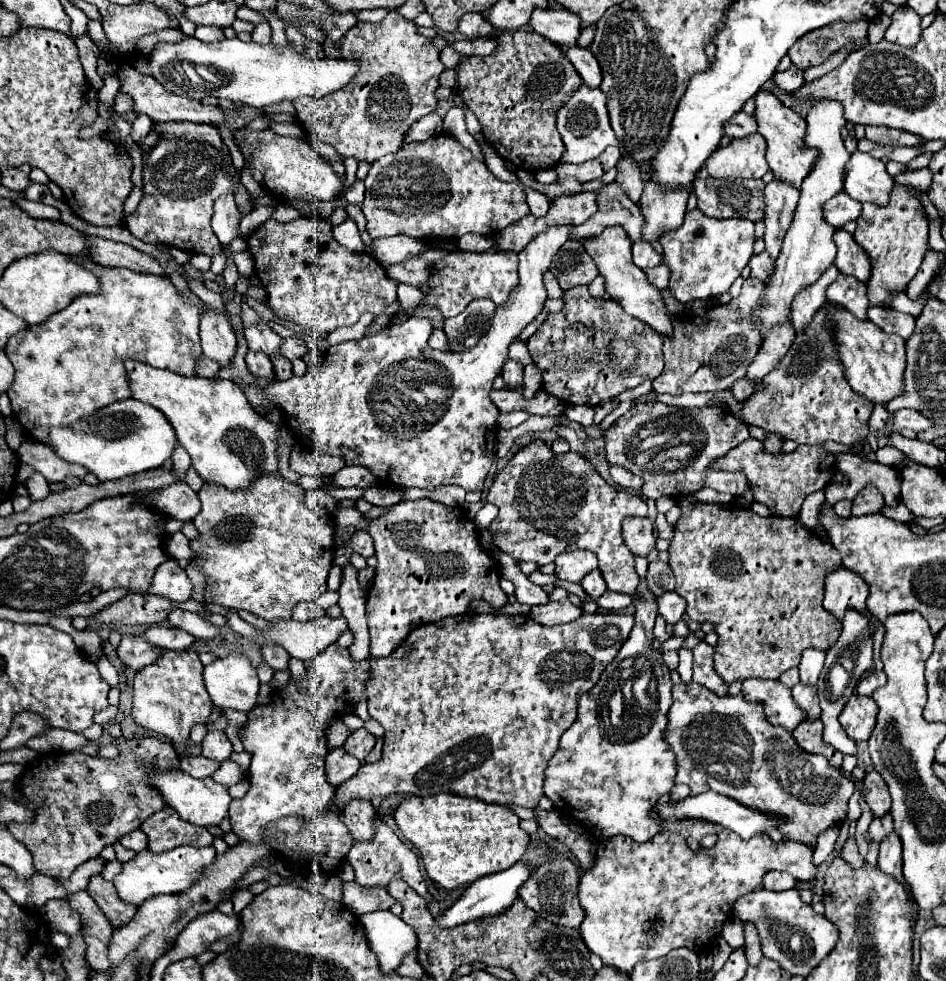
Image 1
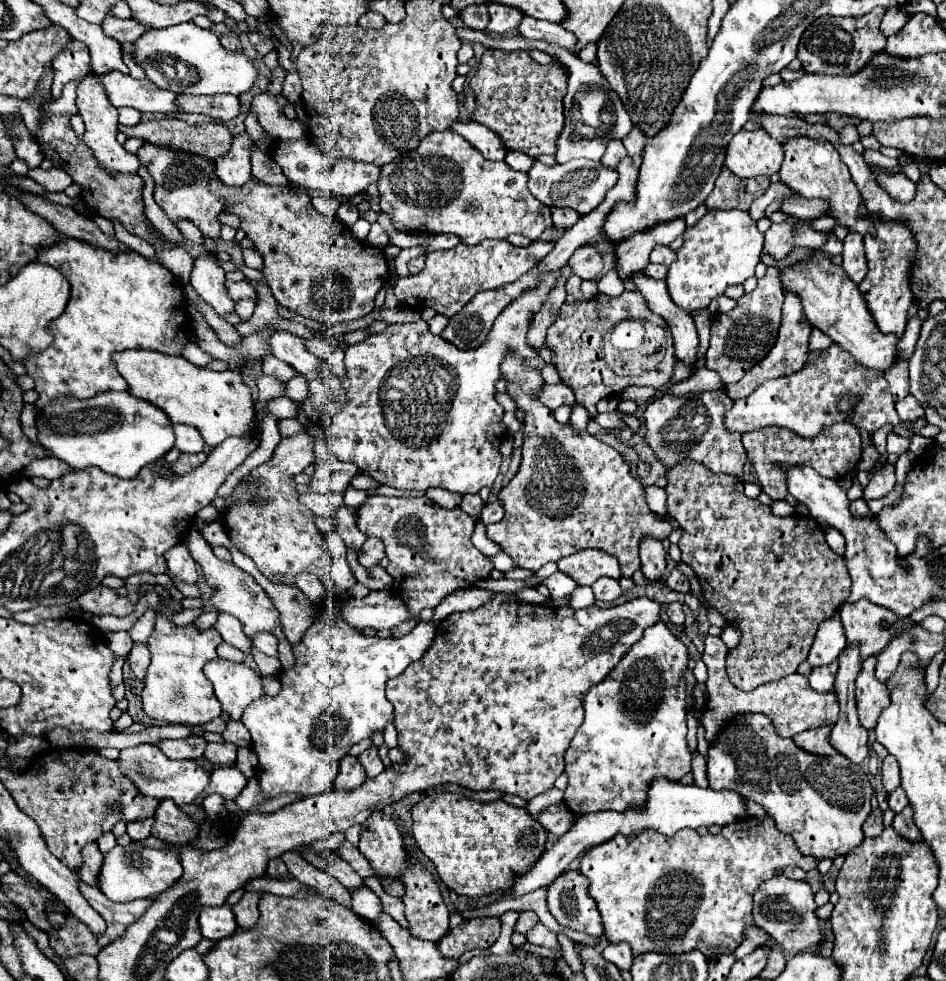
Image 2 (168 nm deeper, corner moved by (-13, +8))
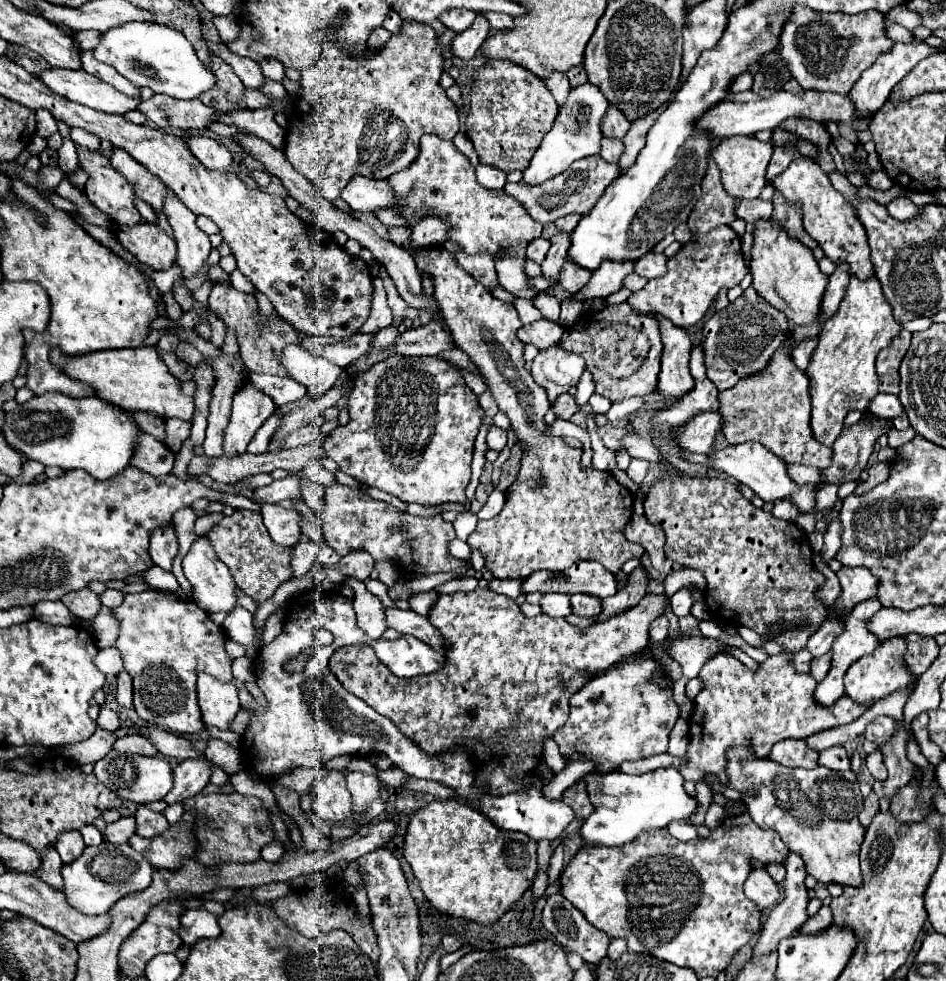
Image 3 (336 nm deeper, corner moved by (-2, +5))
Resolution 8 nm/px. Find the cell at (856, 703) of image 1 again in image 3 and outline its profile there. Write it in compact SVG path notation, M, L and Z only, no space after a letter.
M891 638L891 640L883 640L879 642L879 646L873 650L873 654L867 654L863 658L859 658L859 662L851 664L851 668L845 674L845 692L847 696L855 698L855 702L871 702L871 700L879 700L885 698L889 694L893 694L899 688L907 688L909 682L913 680L909 668L905 666L905 650L907 650L907 642L905 638Z

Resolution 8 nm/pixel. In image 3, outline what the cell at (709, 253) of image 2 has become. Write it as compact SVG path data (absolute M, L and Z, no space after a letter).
M719 226L711 234L697 234L673 258L669 258L669 272L661 278L649 280L643 290L633 292L627 304L643 316L663 316L675 326L687 330L697 324L713 304L721 288L737 286L747 274L741 246L731 246L737 234L729 226Z

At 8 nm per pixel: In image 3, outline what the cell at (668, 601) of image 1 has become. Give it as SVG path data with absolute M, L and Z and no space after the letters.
M659 616L649 626L649 640L651 642L657 642L657 644L663 642L667 638L667 630L669 630L669 620L665 616Z

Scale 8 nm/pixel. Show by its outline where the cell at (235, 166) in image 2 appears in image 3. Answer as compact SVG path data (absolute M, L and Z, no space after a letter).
M191 136L187 140L187 146L191 154L209 170L219 170L227 172L233 166L233 156L231 152L219 144L213 138L203 138L203 136Z

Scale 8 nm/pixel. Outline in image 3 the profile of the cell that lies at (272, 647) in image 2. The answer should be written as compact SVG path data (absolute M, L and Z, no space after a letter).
M235 606L223 620L223 628L231 640L247 646L247 658L255 658L257 644L255 644L253 614L249 610L245 610L243 606Z

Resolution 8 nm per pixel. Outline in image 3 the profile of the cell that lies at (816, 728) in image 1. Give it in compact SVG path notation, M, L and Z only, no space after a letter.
M783 740L771 748L767 758L789 768L815 768L817 756L819 754L811 750L803 740Z

